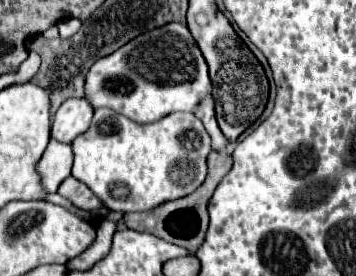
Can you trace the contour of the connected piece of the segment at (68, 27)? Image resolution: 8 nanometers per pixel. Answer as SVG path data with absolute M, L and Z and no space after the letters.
M65 19L65 21L57 23L57 27L61 31L61 37L71 37L81 27L81 21L77 21L77 19Z

